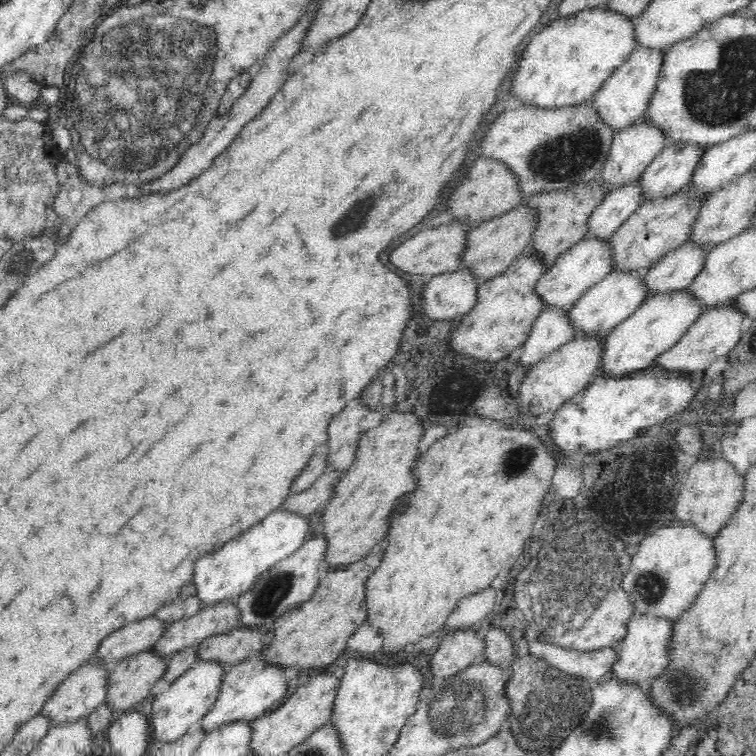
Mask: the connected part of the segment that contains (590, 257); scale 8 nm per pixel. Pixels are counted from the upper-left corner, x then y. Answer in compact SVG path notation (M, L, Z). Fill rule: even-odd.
M584 238L581 242L574 244L569 250L558 256L555 264L548 267L546 272L535 282L534 295L542 301L541 312L555 308L572 307L590 287L606 278L612 272L612 257L608 249L608 241Z

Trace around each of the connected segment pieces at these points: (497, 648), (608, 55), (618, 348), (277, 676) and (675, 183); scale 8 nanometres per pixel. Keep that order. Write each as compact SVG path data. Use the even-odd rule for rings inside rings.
M491 628L483 638L481 661L485 661L500 670L509 671L513 664L513 645L507 630L500 632Z
M603 7L582 10L572 16L558 18L542 32L534 34L526 48L520 54L518 66L514 68L514 76L510 78L510 94L520 100L524 106L533 108L562 108L578 106L590 101L591 96L598 90L603 80L613 73L636 48L634 39L633 18L626 18Z
M686 289L644 300L629 317L602 338L599 346L600 366L597 376L622 380L652 367L656 357L674 346L683 332L686 332L699 314L704 312L704 310L699 310L700 307L702 306L692 299L692 295Z
M256 655L225 670L219 680L219 693L208 708L208 712L200 718L196 728L205 734L235 723L251 723L257 717L266 714L266 710L275 708L288 690L290 675L281 668L265 666Z
M667 144L662 148L637 179L638 206L684 190L703 152L691 144Z

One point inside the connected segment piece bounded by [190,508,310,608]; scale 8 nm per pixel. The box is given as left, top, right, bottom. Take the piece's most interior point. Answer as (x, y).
(222, 574)

